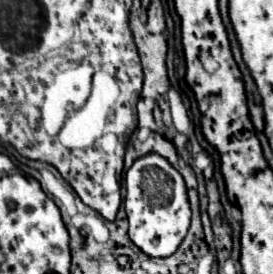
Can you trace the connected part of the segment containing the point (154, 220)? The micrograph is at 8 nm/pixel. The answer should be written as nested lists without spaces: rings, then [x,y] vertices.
[[[150,152],[134,160],[124,174],[124,208],[130,222],[130,240],[148,256],[172,256],[190,228],[190,202],[180,172],[160,154]]]

